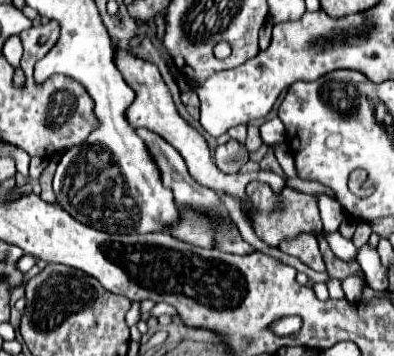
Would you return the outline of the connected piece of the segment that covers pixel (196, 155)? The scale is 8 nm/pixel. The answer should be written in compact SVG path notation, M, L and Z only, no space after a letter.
M116 48L116 66L118 66L118 70L122 72L124 80L136 90L136 100L134 100L132 106L126 110L128 122L130 122L134 128L142 128L142 126L144 126L144 128L156 132L158 136L162 136L168 144L172 144L172 146L182 154L182 158L186 160L186 166L188 166L188 170L190 170L190 176L192 176L198 184L202 184L202 186L206 186L206 188L210 188L210 190L214 190L214 192L218 192L218 194L224 192L224 194L228 194L228 196L232 196L232 198L238 198L240 202L242 202L242 196L246 194L244 188L246 188L246 184L248 184L250 180L266 182L266 184L272 186L272 192L282 192L286 180L280 178L280 176L276 176L274 172L258 170L258 172L248 172L248 174L242 174L242 172L238 172L238 174L224 174L222 170L218 170L218 166L214 164L214 158L210 156L210 150L208 150L208 144L206 144L204 136L202 136L200 132L196 132L188 122L184 122L184 120L180 118L180 114L176 112L176 106L174 106L174 102L172 102L170 90L168 90L168 86L164 84L164 80L162 80L162 76L160 76L158 68L156 68L154 64L144 62L144 60L136 60L136 58L130 56L128 52Z

